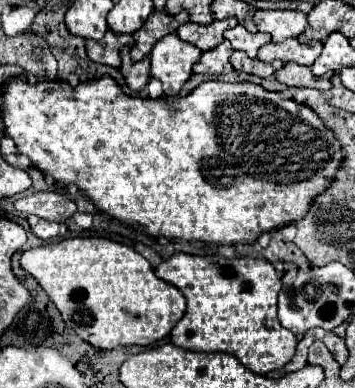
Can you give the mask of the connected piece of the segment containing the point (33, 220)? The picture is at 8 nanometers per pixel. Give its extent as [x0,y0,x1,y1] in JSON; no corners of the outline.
[28,216,60,240]

